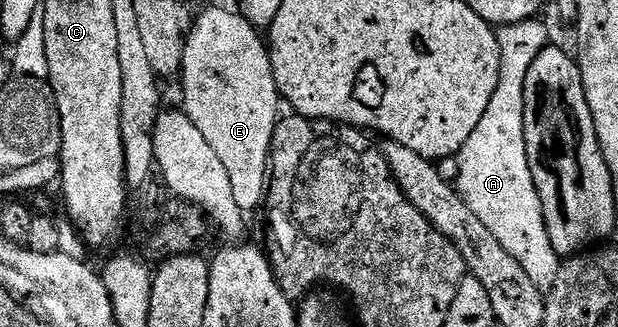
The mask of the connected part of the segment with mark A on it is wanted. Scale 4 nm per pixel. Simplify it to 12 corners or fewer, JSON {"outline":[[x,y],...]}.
{"outline":[[540,19],[496,29],[502,67],[455,188],[534,287],[554,287],[528,166],[524,88]]}

